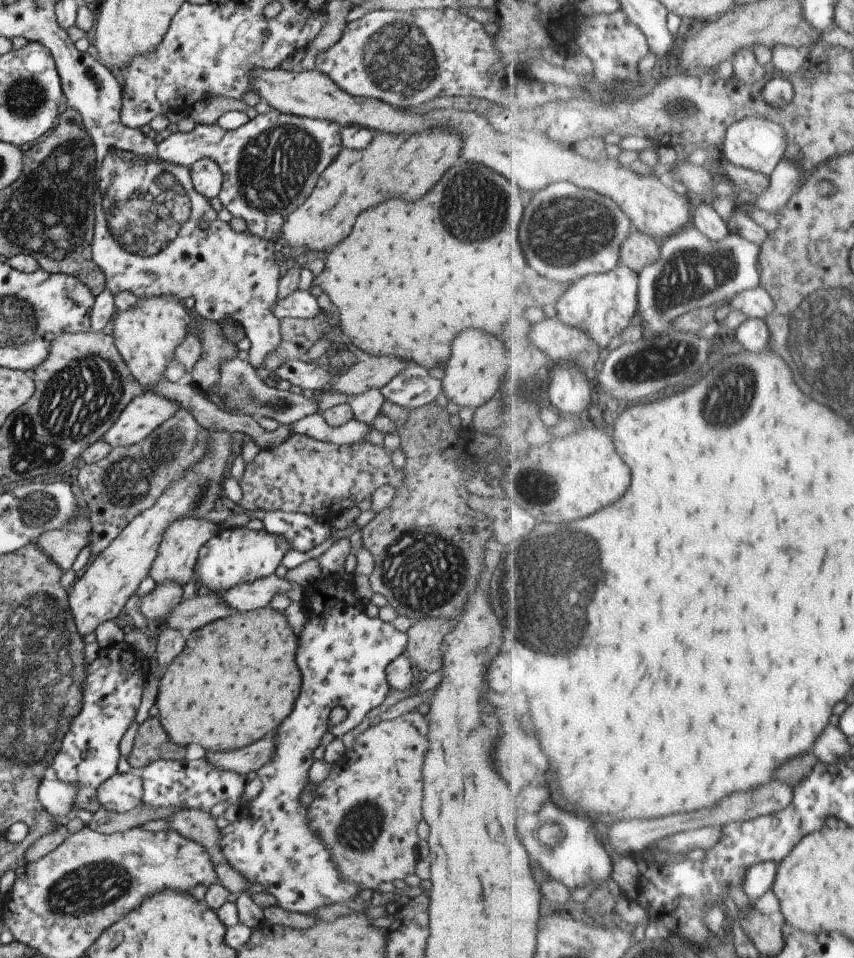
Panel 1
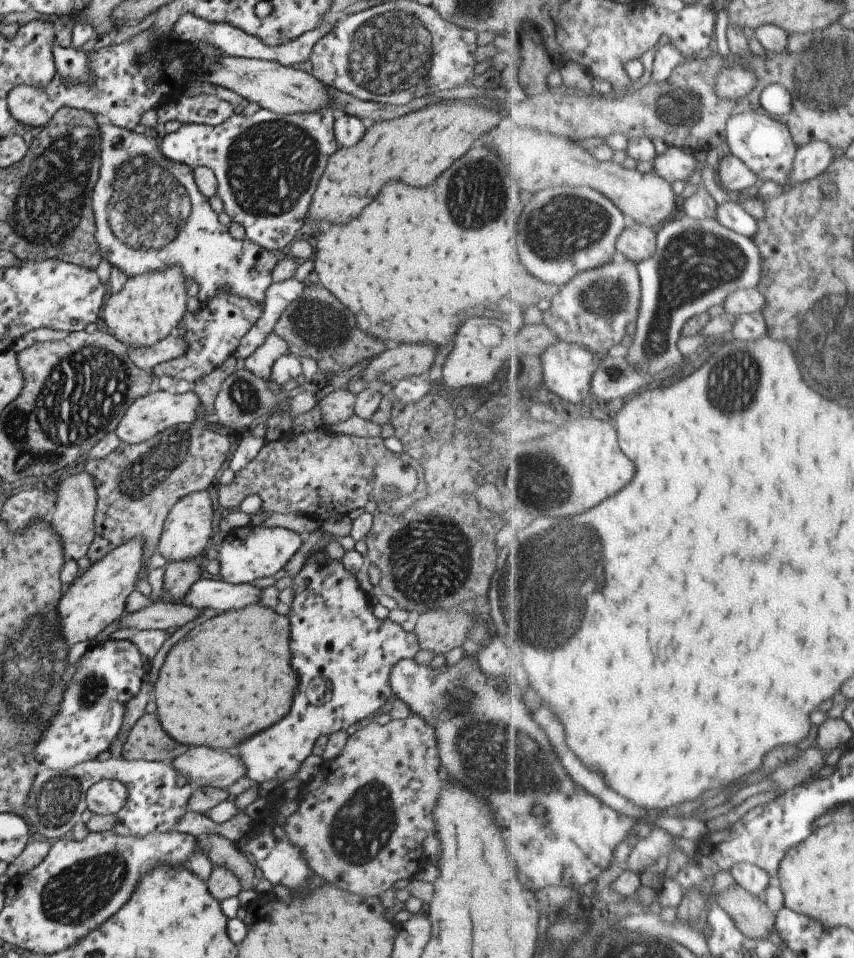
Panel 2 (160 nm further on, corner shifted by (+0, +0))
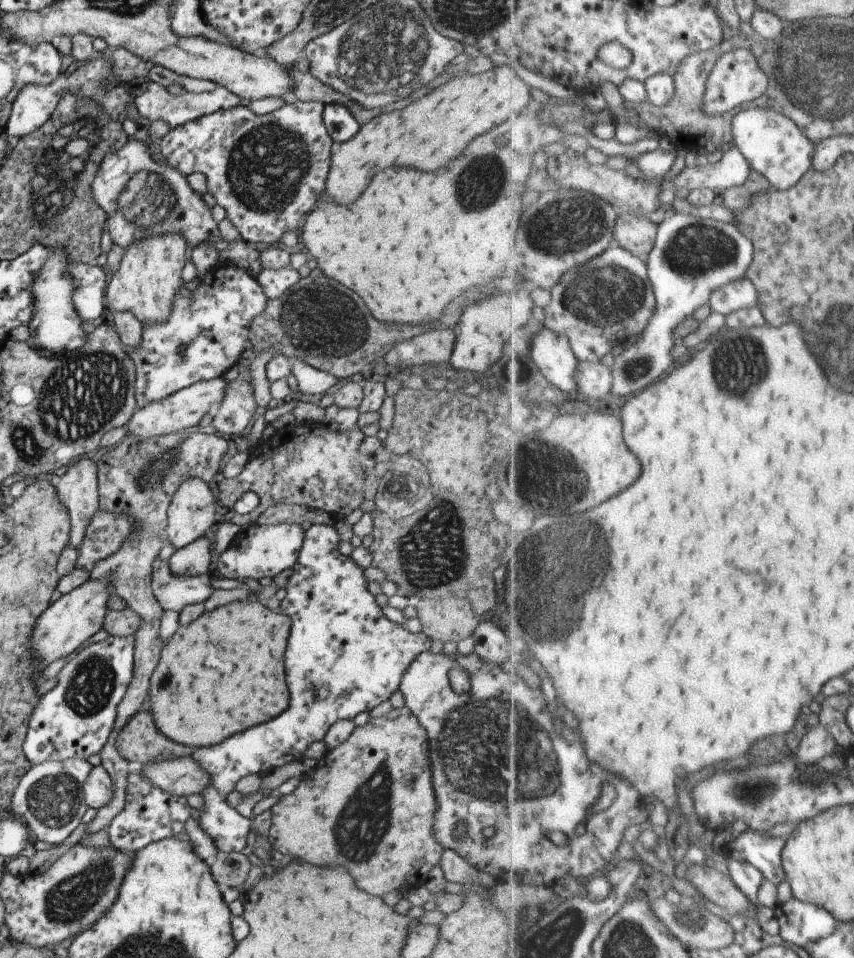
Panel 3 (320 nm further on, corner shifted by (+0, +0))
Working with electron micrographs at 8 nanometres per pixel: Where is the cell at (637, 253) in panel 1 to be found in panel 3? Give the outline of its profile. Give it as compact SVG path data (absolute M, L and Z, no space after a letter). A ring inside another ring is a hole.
M626 212L615 225L616 242L647 261L658 239L658 225L646 216Z

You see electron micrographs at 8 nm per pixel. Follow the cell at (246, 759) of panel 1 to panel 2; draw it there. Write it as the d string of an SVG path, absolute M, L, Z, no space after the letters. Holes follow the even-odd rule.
M205 746L188 748L169 764L193 787L226 789L244 776L244 766L231 750L218 751Z

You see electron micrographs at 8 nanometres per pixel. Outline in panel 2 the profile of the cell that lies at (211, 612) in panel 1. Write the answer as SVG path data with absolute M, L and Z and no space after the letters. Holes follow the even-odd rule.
M155 600L132 613L124 612L119 619L118 629L167 630L171 626L183 626L199 613L198 610L175 602Z

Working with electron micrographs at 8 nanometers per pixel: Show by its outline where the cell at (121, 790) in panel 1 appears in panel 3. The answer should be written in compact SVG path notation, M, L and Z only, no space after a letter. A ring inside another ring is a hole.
M101 765L94 766L89 771L79 790L83 795L85 804L95 811L104 807L113 794L110 776Z

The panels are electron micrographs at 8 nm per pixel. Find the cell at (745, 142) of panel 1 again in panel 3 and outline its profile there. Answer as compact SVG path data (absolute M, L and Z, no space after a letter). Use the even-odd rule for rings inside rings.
M757 105L741 107L732 120L732 138L735 146L739 147L747 157L751 168L758 170L776 189L787 190L795 186L813 166L817 144L789 115L779 112L773 107L757 107Z

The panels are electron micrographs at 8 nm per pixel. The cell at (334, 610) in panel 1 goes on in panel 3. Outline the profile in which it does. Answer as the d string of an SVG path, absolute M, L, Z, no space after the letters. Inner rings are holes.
M313 523L304 531L301 548L284 588L285 596L280 600L280 613L290 618L290 631L283 658L289 695L287 708L275 716L275 720L247 728L223 740L223 744L196 747L192 751L191 758L208 776L207 786L199 794L203 799L203 807L197 810L198 825L212 840L217 851L240 853L247 846L251 822L247 817L239 815L226 801L240 778L246 774L263 775L301 758L305 748L311 742L322 740L336 720L352 719L359 712L369 712L377 704L385 702L398 688L409 663L429 648L431 640L428 636L421 632L409 632L381 613L374 596L367 591L368 582L363 577L363 569L351 557L337 551L339 541L338 532L331 525Z

